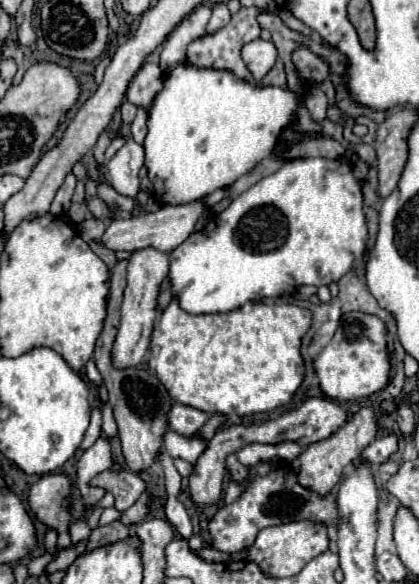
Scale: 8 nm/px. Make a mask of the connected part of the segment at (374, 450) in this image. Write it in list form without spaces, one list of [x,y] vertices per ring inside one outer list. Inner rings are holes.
[[[389,433],[385,437],[375,439],[371,445],[367,445],[365,451],[361,453],[361,457],[367,459],[373,467],[377,467],[379,463],[387,461],[397,451],[397,445],[399,445],[399,435],[397,433]]]

